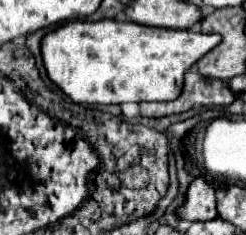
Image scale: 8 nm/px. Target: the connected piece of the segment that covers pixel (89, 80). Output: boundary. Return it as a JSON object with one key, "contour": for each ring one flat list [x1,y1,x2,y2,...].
{"contour":[[71,20,41,40,47,76,77,104,121,104,175,100,183,88,183,74,197,58,221,42,219,34,173,30,119,20]]}

